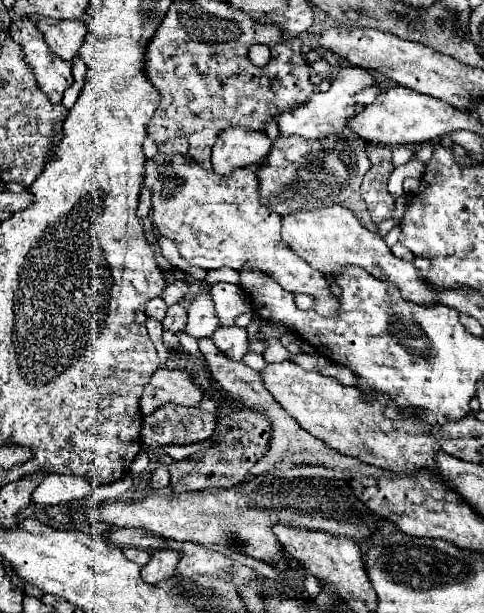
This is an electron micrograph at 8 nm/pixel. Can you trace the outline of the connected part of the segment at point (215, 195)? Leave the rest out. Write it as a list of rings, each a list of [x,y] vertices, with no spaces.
[[[158,153],[154,159],[146,159],[144,169],[142,183],[152,193],[154,225],[160,235],[176,243],[184,261],[202,269],[250,267],[274,277],[286,291],[314,295],[314,309],[320,315],[334,315],[338,311],[338,299],[330,293],[324,275],[294,255],[282,241],[280,215],[262,205],[254,171],[242,167],[230,175],[216,175],[180,153]]]

